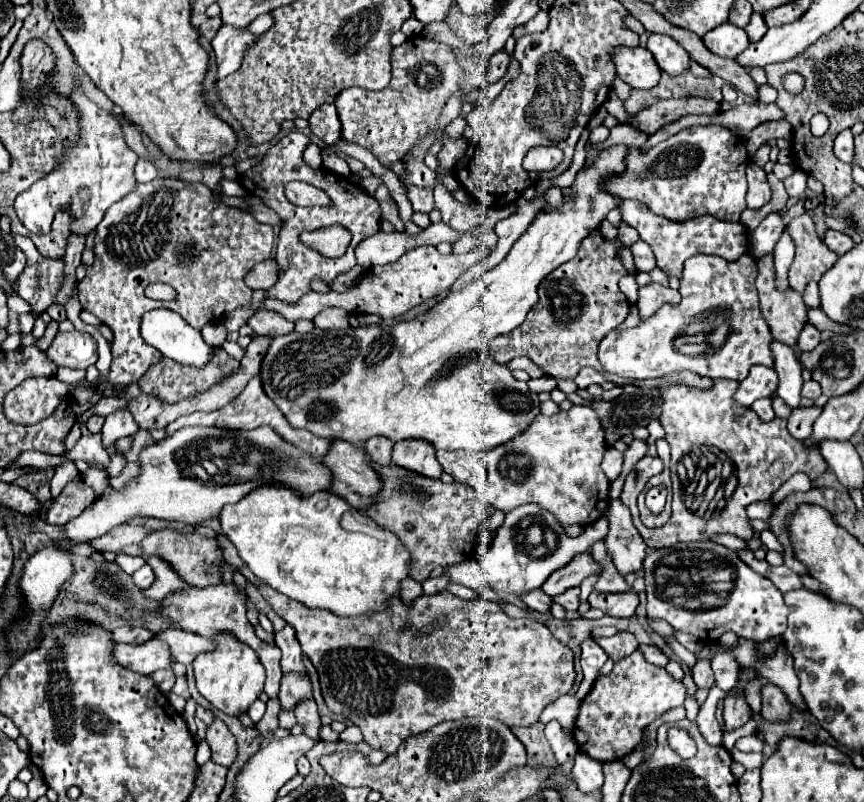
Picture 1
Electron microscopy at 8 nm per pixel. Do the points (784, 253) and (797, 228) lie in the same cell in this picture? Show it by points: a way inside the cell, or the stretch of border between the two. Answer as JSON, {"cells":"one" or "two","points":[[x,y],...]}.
{"cells":"two","points":[[785,232],[789,238],[792,238],[795,245],[795,257],[787,274],[791,290]]}

